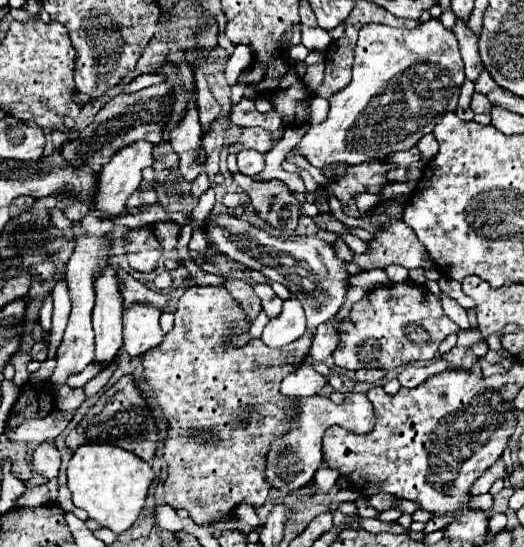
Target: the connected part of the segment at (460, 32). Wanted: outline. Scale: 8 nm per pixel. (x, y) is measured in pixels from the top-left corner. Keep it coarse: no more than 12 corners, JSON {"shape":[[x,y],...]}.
{"shape":[[457,17],[453,33],[465,63],[465,77],[477,81],[483,71],[477,35]]}

